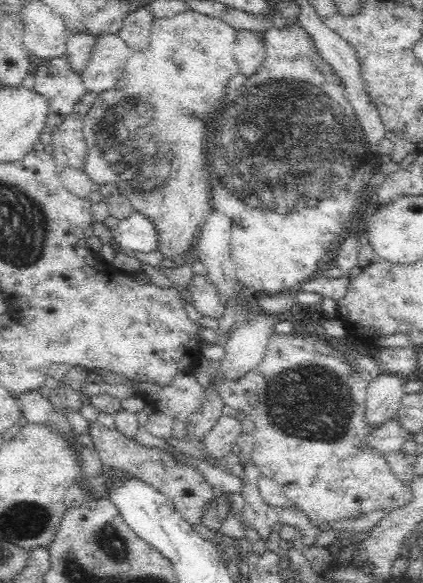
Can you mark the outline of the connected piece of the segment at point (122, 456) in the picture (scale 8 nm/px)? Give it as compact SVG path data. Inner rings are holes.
M89 422L87 432L93 440L93 448L99 454L104 467L127 471L156 490L161 491L180 512L183 519L190 525L198 525L202 522L204 509L211 504L214 499L212 486L206 482L204 476L194 468L190 462L180 463L172 453L165 450L142 445L116 429L106 428L100 422Z

